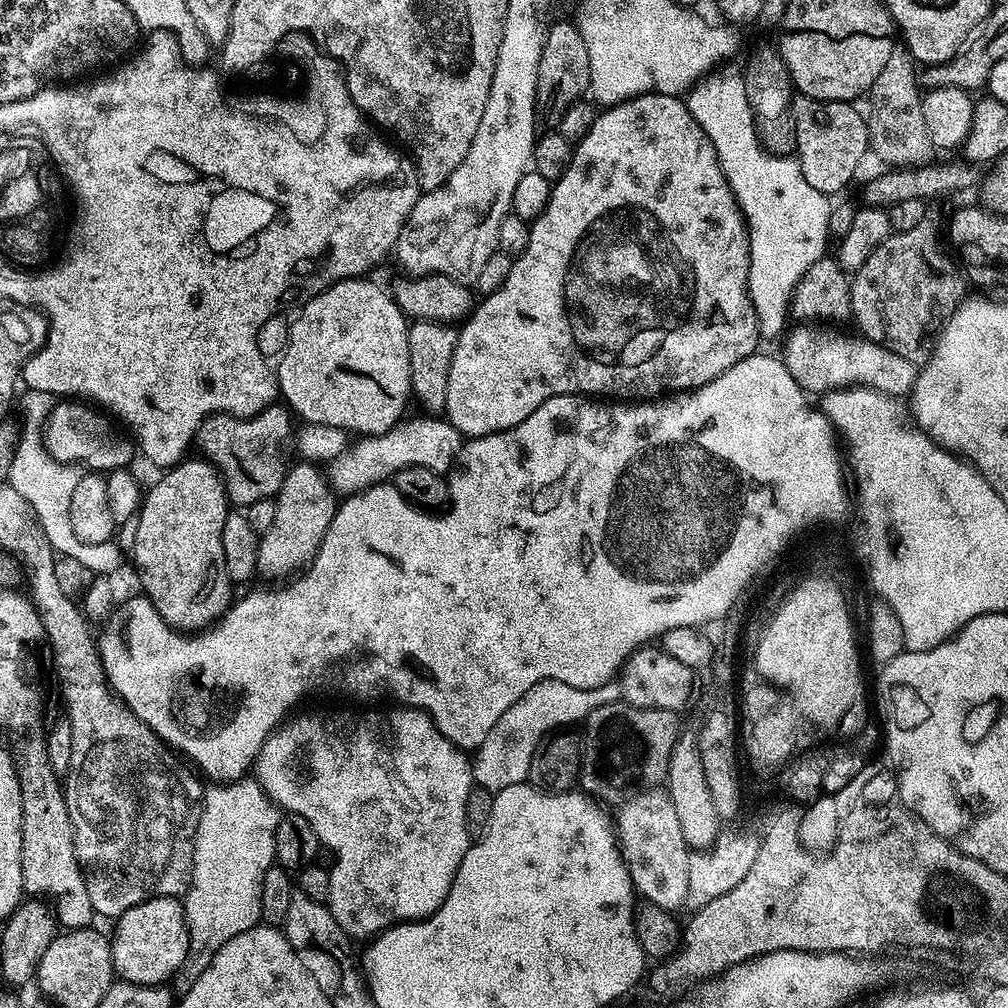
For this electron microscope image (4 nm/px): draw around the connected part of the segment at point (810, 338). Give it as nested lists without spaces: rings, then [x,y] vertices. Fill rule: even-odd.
[[[800,322],[795,327],[784,344],[782,359],[805,393],[823,394],[863,386],[892,398],[909,395],[908,383],[915,377],[918,368],[906,358],[872,340],[865,340],[863,335],[851,336],[848,332],[835,332],[832,326],[819,328],[822,326],[816,322]]]

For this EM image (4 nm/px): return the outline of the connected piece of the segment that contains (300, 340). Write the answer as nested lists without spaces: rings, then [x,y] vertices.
[[[353,278],[351,280],[340,280],[337,284],[331,284],[324,292],[303,301],[304,309],[296,316],[292,329],[288,332],[288,345],[284,348],[284,357],[280,360],[280,368],[275,369],[278,381],[278,392],[283,403],[293,413],[297,412],[301,421],[310,424],[321,424],[322,426],[338,426],[349,434],[359,434],[361,437],[378,436],[390,430],[405,415],[404,407],[410,404],[410,393],[412,383],[410,382],[410,346],[408,345],[409,321],[406,319],[400,307],[396,305],[395,299],[388,296],[376,284],[371,284],[368,278]]]

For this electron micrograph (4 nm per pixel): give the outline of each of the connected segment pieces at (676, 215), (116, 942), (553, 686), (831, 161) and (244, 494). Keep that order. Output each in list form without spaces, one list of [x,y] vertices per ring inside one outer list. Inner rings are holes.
[[[647,92],[641,96],[635,96],[629,100],[623,100],[621,104],[613,104],[605,107],[597,115],[595,122],[590,126],[590,130],[572,149],[572,160],[568,164],[566,171],[561,174],[560,179],[552,184],[552,193],[548,199],[546,210],[530,224],[530,242],[522,255],[515,257],[512,261],[510,278],[506,278],[504,285],[494,294],[483,297],[475,305],[474,311],[467,320],[463,321],[456,337],[454,354],[448,370],[448,381],[446,382],[446,406],[444,412],[446,419],[460,432],[461,437],[475,438],[478,436],[489,436],[495,432],[504,432],[507,428],[513,428],[522,423],[542,402],[549,400],[551,396],[574,396],[577,394],[587,394],[592,398],[656,398],[661,394],[675,394],[681,390],[691,390],[700,388],[706,382],[721,376],[730,366],[742,362],[746,357],[753,355],[757,351],[756,343],[762,340],[760,335],[760,324],[756,320],[756,311],[752,305],[752,299],[748,293],[748,267],[750,266],[750,254],[748,253],[748,225],[744,219],[744,214],[736,202],[736,196],[732,192],[732,187],[728,185],[728,180],[722,174],[722,166],[718,162],[718,154],[702,126],[698,126],[696,119],[690,114],[687,103],[680,96],[671,96],[661,92]]]
[[[151,896],[138,906],[126,910],[115,921],[116,933],[111,933],[112,960],[115,975],[132,984],[160,986],[171,981],[188,953],[188,923],[184,920],[184,905],[174,896]]]
[[[540,680],[486,734],[486,742],[475,749],[472,760],[472,779],[477,785],[493,794],[506,790],[506,786],[523,784],[528,780],[528,771],[534,750],[543,736],[565,726],[587,721],[588,716],[598,706],[615,701],[620,696],[620,685],[609,682],[597,688],[566,686],[566,682]]]
[[[793,95],[790,105],[790,123],[795,136],[794,156],[806,182],[810,182],[814,190],[825,194],[842,191],[851,182],[856,167],[864,160],[864,155],[866,157],[869,155],[868,121],[862,112],[852,107],[856,106],[842,100],[815,100],[809,96]]]
[[[283,407],[263,408],[257,416],[205,416],[194,437],[205,457],[224,481],[224,495],[229,505],[247,506],[259,500],[271,500],[280,491],[285,469],[272,468],[272,447],[288,432],[289,413]],[[240,468],[244,472],[240,472]],[[241,504],[241,505],[240,505]]]

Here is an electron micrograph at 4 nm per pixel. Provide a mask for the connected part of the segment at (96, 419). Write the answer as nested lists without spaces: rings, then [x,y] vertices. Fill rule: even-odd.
[[[60,402],[53,407],[43,430],[48,451],[55,460],[78,464],[85,469],[99,470],[104,474],[111,473],[113,470],[127,469],[124,467],[132,460],[133,441],[123,431],[120,433],[115,428],[117,425],[103,411],[87,406],[92,407],[84,402]]]

